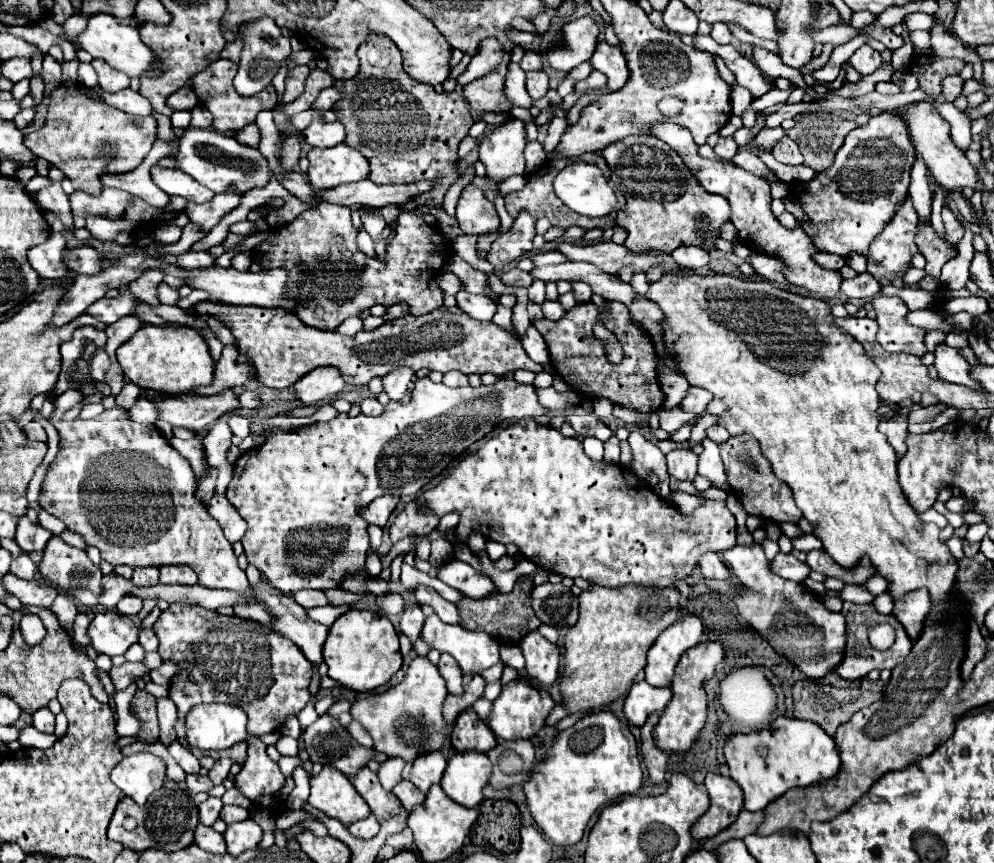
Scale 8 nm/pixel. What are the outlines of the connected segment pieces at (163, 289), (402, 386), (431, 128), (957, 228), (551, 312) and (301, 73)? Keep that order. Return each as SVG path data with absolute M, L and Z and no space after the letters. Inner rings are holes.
M161 284L159 286L159 300L160 303L166 305L176 305L177 300L179 300L179 295L176 291L171 290L167 284Z
M395 368L387 376L383 376L383 390L389 394L391 400L401 400L407 392L411 378L413 378L411 368Z
M367 36L359 46L359 62L361 66L355 78L333 84L343 92L341 104L333 110L347 130L345 144L359 150L369 160L369 180L375 184L441 180L435 184L433 192L429 192L429 198L437 198L437 202L427 202L427 194L415 198L415 202L425 206L441 208L447 188L459 178L457 146L473 126L465 98L457 92L437 94L433 86L407 76L399 48L385 36ZM391 88L401 88L413 98L405 102L393 100L391 104Z
M945 205L942 208L941 216L943 224L945 224L945 238L947 238L947 242L957 244L963 238L963 226L961 226L961 222L955 218L955 214Z
M547 300L541 308L543 308L543 314L545 314L547 320L555 320L555 322L557 322L557 320L561 320L563 314L565 314L565 310L561 308L559 302L549 302L549 300Z
M295 66L285 80L285 92L283 92L283 102L293 102L297 96L303 94L305 80L309 76L309 66Z

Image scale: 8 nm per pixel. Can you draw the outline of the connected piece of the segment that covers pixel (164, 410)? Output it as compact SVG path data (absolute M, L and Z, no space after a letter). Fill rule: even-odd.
M233 388L213 396L179 396L167 400L153 400L159 408L159 418L167 420L171 426L185 426L195 432L207 430L215 424L223 414L239 410L239 396Z

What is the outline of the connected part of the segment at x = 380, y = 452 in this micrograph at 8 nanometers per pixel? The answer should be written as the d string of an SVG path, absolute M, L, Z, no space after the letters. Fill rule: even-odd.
M421 378L415 382L413 398L407 404L389 402L377 418L363 414L355 418L339 416L331 422L315 422L297 430L275 430L265 444L241 454L227 488L229 502L247 522L247 532L241 540L247 560L283 594L303 588L337 588L343 580L343 572L357 570L365 564L365 552L371 546L367 520L359 514L361 508L393 490L397 496L421 492L427 482L437 478L473 442L487 436L495 424L539 414L547 414L547 410L539 404L535 386L519 384L513 378L499 378L493 386L479 388L449 388Z

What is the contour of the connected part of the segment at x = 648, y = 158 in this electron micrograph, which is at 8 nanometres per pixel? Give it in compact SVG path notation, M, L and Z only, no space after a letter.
M627 136L627 140L603 148L601 156L611 168L611 182L627 200L617 212L617 224L629 232L625 246L631 252L659 250L669 254L685 244L713 248L709 236L719 236L721 224L729 222L729 202L705 192L685 166L669 166L667 160L677 160L677 154L665 142L653 136Z

